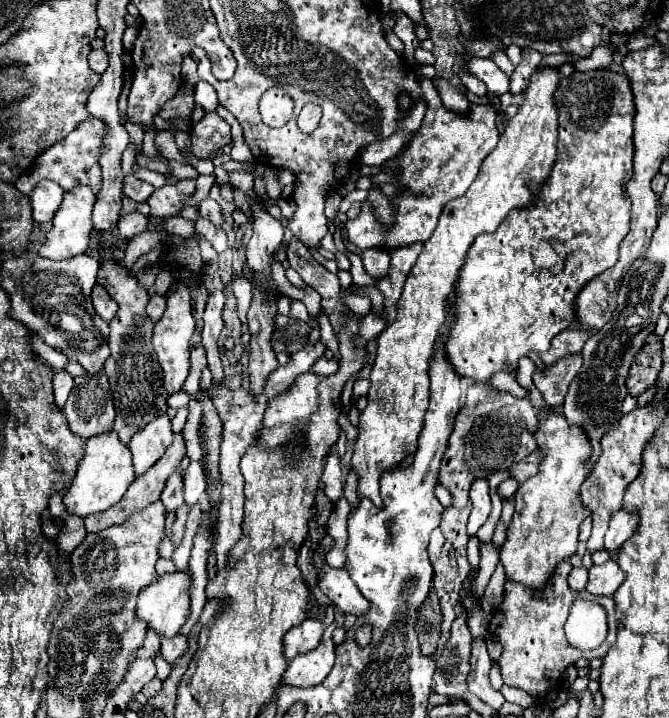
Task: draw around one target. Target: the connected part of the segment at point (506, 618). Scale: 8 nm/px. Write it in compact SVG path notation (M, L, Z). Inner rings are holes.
M560 562L556 572L550 576L548 586L540 596L534 596L528 588L522 584L510 584L506 582L504 590L504 602L498 606L498 610L492 616L490 630L496 634L498 642L502 644L504 652L498 658L498 666L504 678L504 684L516 686L524 692L528 692L536 700L544 700L552 690L556 690L562 684L562 674L566 672L568 666L574 666L576 660L582 656L592 660L592 658L604 658L612 640L608 640L604 646L596 648L594 652L580 652L574 646L568 644L564 636L564 624L566 624L566 614L576 598L588 598L598 604L606 604L606 612L614 616L614 598L612 596L592 596L590 592L582 590L576 592L568 588L568 574L570 574L570 562Z

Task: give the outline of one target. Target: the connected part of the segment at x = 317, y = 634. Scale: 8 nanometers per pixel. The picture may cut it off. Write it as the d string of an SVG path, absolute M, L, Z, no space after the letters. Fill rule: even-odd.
M306 618L302 624L294 626L288 630L284 636L284 648L286 648L286 658L294 658L298 654L306 654L314 650L322 638L324 624L318 618Z

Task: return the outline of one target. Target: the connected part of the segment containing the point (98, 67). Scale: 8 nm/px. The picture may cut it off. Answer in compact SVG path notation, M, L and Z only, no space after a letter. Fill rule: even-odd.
M92 50L88 54L88 62L90 62L90 68L96 72L96 74L102 74L106 68L108 68L108 56L104 50Z

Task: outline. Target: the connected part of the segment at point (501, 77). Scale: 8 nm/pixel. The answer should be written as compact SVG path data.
M472 58L470 72L486 84L490 93L502 95L509 91L509 77L490 58Z

